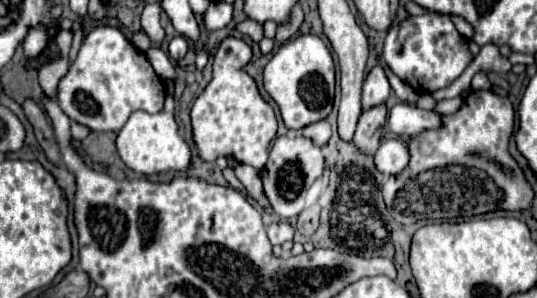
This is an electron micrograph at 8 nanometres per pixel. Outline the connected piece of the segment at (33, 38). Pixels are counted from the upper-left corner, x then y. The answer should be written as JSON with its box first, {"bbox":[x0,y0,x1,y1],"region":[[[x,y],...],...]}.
{"bbox":[23,25,47,57],"region":[[[43,25],[43,27],[31,29],[25,37],[25,43],[23,43],[25,57],[37,57],[45,45],[47,45],[47,27]]]}

